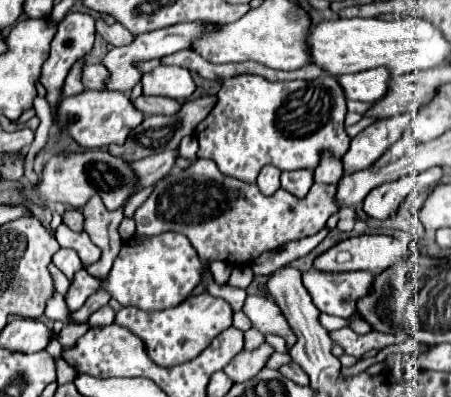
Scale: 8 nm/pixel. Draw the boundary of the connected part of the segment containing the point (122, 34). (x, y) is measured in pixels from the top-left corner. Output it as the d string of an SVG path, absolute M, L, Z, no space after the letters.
M98 18L98 22L96 22L96 30L112 46L126 46L126 44L130 44L134 40L134 36L124 26L110 28L102 18Z

